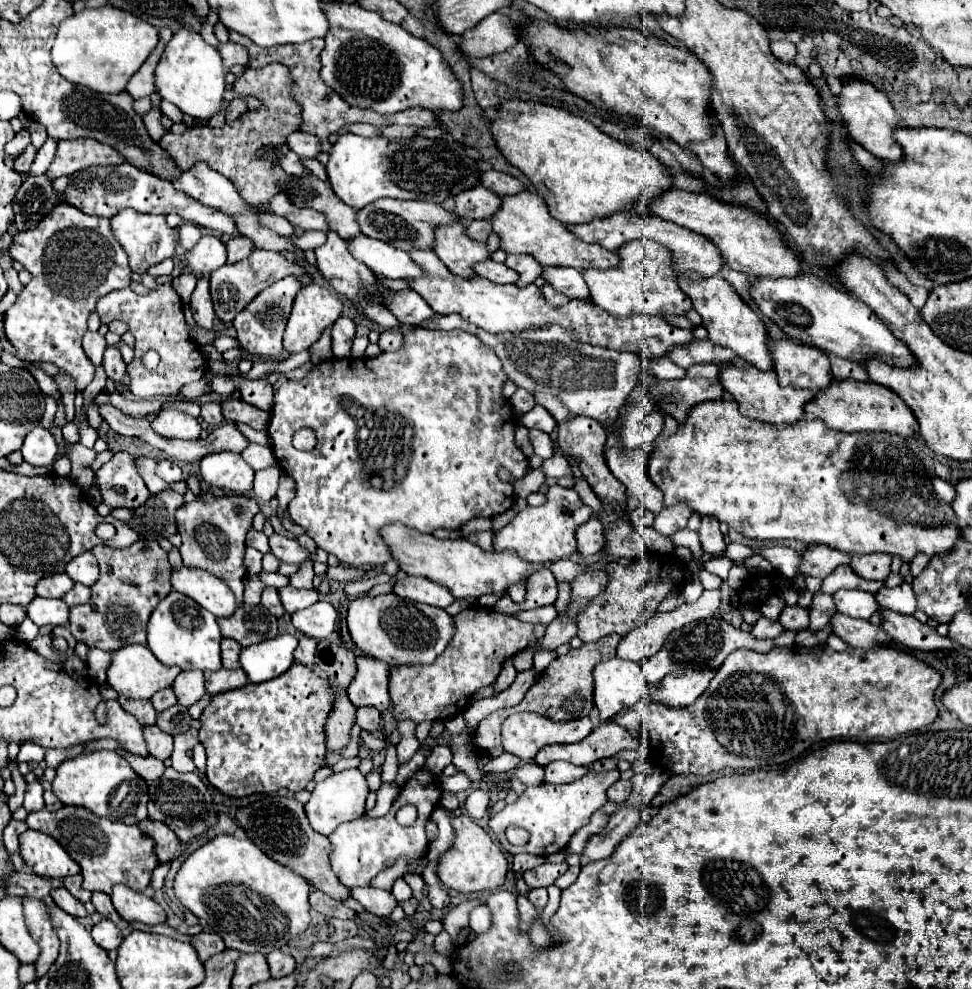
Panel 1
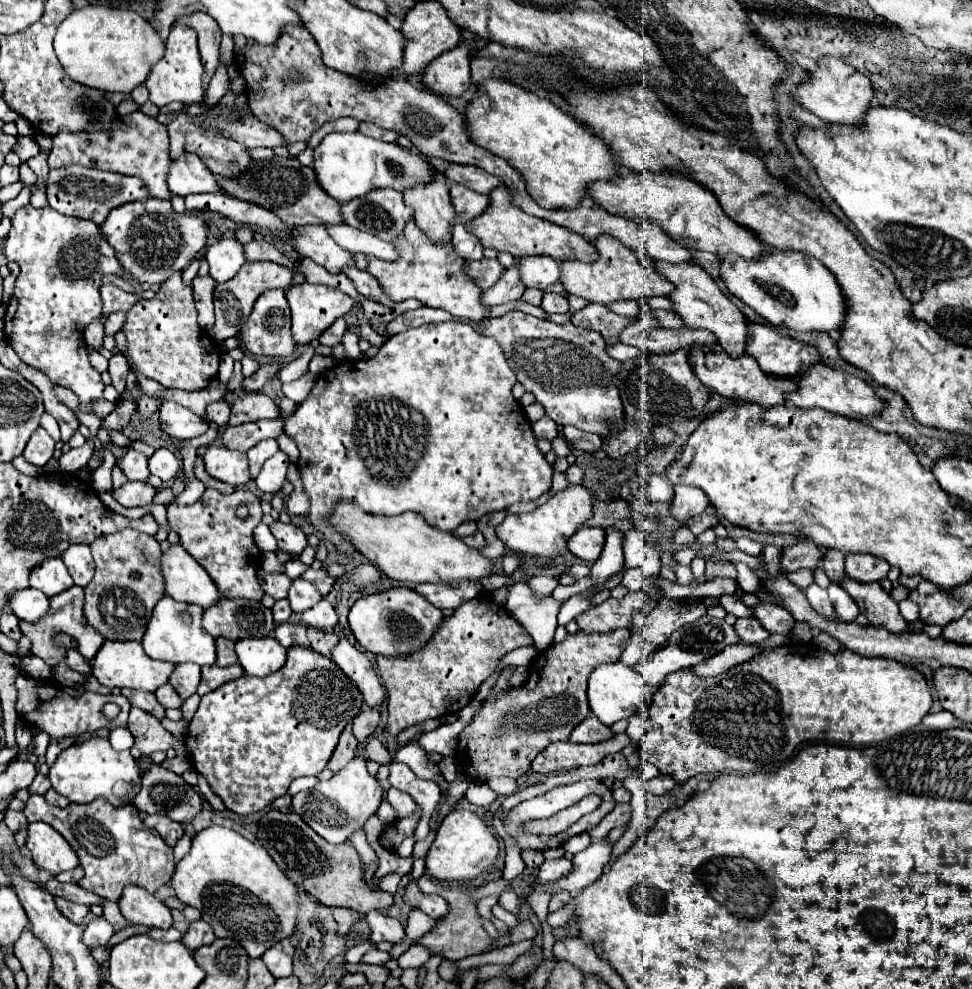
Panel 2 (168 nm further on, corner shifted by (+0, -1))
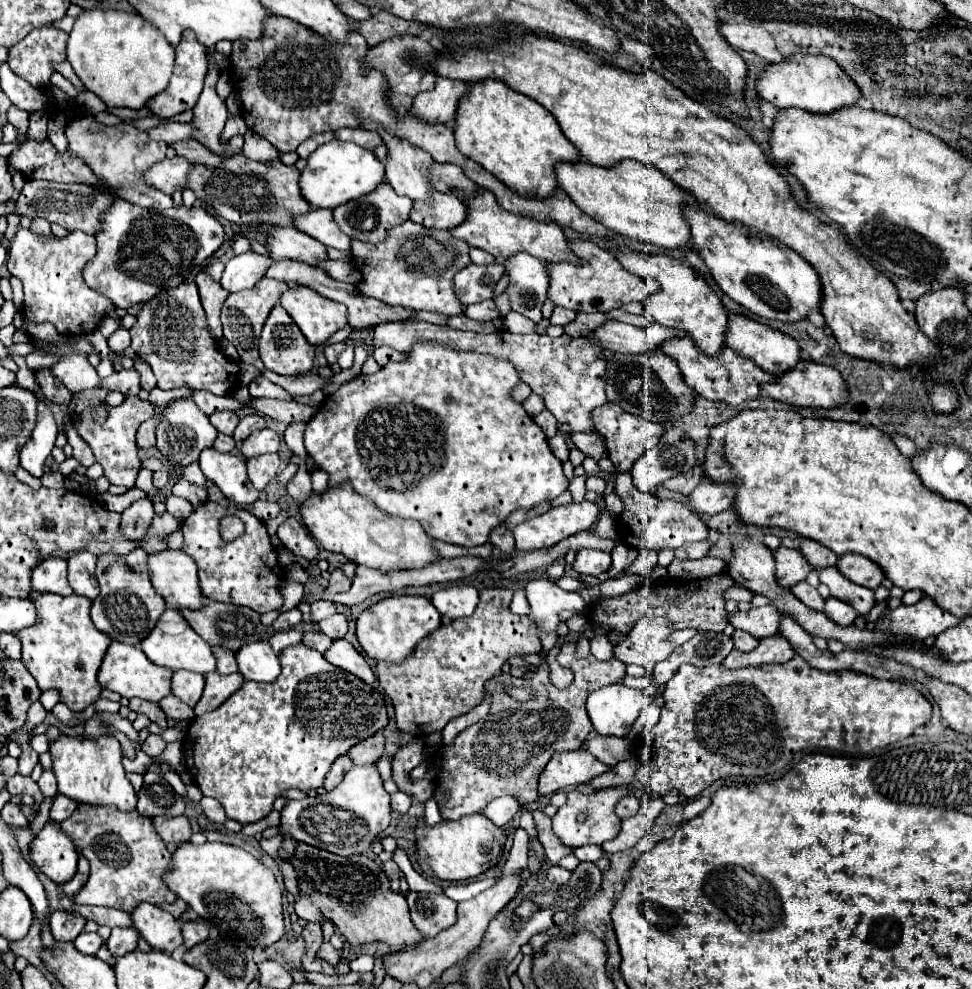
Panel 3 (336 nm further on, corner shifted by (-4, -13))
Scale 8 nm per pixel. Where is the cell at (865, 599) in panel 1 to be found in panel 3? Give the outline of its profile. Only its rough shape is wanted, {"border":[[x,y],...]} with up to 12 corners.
{"border":[[828,597],[824,613],[838,625],[852,625],[858,617],[848,603]]}

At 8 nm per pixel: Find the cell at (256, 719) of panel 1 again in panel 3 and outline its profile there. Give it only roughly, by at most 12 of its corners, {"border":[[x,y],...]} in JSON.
{"border":[[298,643],[182,741],[242,825],[318,789],[388,725],[384,697]]}

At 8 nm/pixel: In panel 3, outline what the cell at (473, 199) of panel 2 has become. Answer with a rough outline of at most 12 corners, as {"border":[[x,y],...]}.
{"border":[[446,193],[416,203],[410,221],[452,229],[466,219],[466,205]]}

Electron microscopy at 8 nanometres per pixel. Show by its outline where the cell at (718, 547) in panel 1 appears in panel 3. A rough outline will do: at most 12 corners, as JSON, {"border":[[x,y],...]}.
{"border":[[616,477],[618,531],[634,549],[678,549],[708,527],[684,503]]}

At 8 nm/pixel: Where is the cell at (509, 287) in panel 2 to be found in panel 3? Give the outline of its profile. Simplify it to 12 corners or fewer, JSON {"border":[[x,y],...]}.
{"border":[[492,299],[464,305],[464,315],[476,321],[498,319]]}

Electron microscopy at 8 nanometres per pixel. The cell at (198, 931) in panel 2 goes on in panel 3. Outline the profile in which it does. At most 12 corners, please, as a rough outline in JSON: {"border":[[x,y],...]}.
{"border":[[198,921],[182,925],[184,945],[190,949],[208,937],[208,927]]}

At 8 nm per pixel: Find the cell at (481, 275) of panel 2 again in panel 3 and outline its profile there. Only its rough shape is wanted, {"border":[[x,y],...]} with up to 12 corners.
{"border":[[474,265],[454,275],[462,305],[492,297],[504,265]]}

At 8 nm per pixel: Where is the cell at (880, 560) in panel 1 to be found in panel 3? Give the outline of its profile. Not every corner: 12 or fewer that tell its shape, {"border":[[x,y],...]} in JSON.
{"border":[[840,555],[836,567],[846,579],[876,589],[884,579],[864,555]]}

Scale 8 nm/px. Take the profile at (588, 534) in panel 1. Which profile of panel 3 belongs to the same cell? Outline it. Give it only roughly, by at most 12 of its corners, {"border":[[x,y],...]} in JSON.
{"border":[[580,549],[572,569],[600,575],[612,565],[610,553]]}

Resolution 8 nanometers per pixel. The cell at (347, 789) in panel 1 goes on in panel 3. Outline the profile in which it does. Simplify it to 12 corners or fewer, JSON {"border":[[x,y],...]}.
{"border":[[376,765],[286,801],[278,833],[350,857],[390,825]]}

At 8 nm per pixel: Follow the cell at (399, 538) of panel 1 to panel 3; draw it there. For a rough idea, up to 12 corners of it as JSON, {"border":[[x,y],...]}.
{"border":[[350,483],[312,491],[300,515],[326,551],[388,573],[438,559],[418,521]]}

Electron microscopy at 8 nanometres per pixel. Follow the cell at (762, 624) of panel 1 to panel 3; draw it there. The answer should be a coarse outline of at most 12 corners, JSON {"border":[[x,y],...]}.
{"border":[[738,631],[732,633],[734,649],[744,653],[756,649],[756,637]]}

